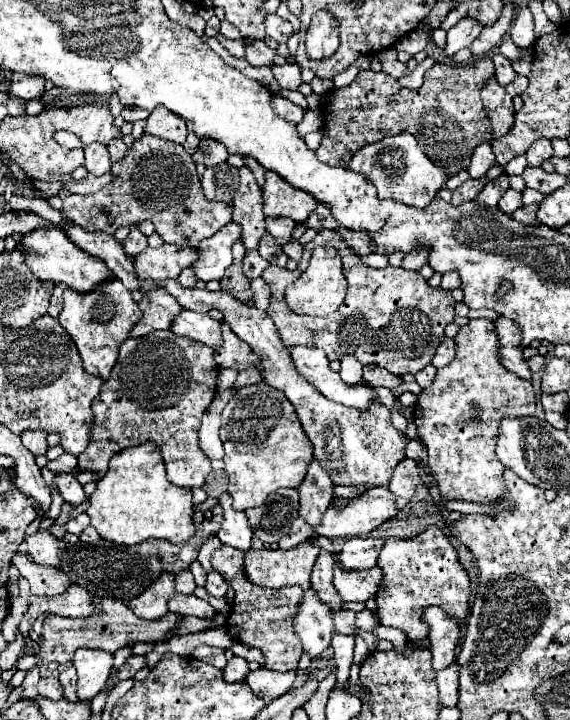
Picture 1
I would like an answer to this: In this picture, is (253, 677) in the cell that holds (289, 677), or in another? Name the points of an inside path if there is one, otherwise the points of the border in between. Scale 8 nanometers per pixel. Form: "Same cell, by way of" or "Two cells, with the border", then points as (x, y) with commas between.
Same cell, by way of (271, 683)

